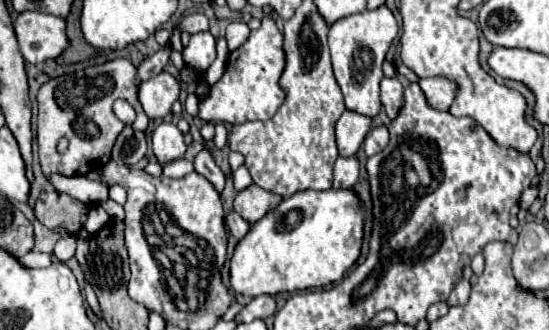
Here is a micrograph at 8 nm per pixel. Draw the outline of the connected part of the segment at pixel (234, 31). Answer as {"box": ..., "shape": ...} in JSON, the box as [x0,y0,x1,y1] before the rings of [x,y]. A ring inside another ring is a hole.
{"box":[225,22,249,50],"shape":[[[231,22],[229,26],[227,26],[227,34],[225,34],[225,40],[227,40],[227,46],[229,46],[229,50],[235,50],[235,48],[239,48],[245,40],[247,40],[247,36],[249,36],[249,26],[247,24],[239,24],[239,22]]]}

